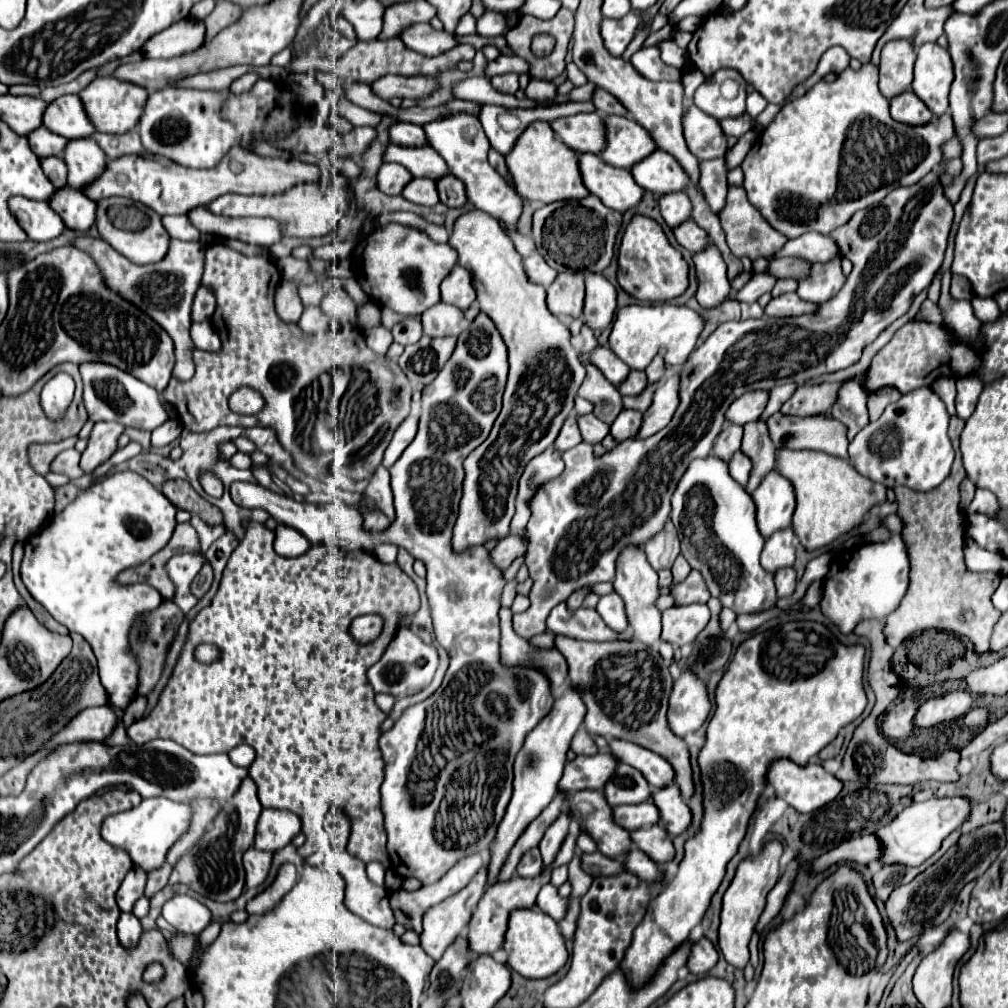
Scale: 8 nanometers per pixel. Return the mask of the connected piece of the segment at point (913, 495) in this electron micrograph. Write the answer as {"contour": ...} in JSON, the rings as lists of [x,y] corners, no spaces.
{"contour":[[[957,453],[949,477],[935,489],[919,493],[895,487],[899,515],[905,523],[903,537],[911,557],[911,585],[899,609],[885,619],[885,635],[891,647],[899,647],[907,637],[925,629],[943,629],[969,637],[977,653],[989,651],[991,633],[999,619],[999,611],[991,603],[991,595],[999,587],[997,573],[971,573],[963,559],[965,515],[959,511],[959,483],[967,477],[961,455]]]}

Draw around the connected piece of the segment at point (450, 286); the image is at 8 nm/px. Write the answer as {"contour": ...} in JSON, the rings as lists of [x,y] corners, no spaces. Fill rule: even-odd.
{"contour":[[[455,265],[453,271],[441,283],[441,299],[449,305],[455,305],[455,307],[467,311],[477,299],[475,289],[471,285],[471,273],[467,269]]]}

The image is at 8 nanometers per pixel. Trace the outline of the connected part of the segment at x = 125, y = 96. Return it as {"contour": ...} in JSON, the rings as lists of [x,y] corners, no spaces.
{"contour":[[[97,77],[87,89],[83,89],[79,93],[79,97],[81,97],[81,101],[85,105],[85,111],[87,111],[91,123],[95,125],[97,131],[123,135],[123,133],[129,133],[137,127],[139,117],[143,115],[145,101],[147,101],[149,93],[139,85],[117,81],[113,77]]]}

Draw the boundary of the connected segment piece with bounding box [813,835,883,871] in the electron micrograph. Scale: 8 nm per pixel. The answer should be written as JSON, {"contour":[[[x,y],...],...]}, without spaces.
{"contour":[[[863,835],[849,841],[843,841],[839,847],[827,851],[825,855],[813,861],[813,871],[823,871],[833,863],[841,861],[855,861],[861,865],[869,865],[879,861],[879,853],[883,853],[883,845],[879,845],[879,837]]]}

